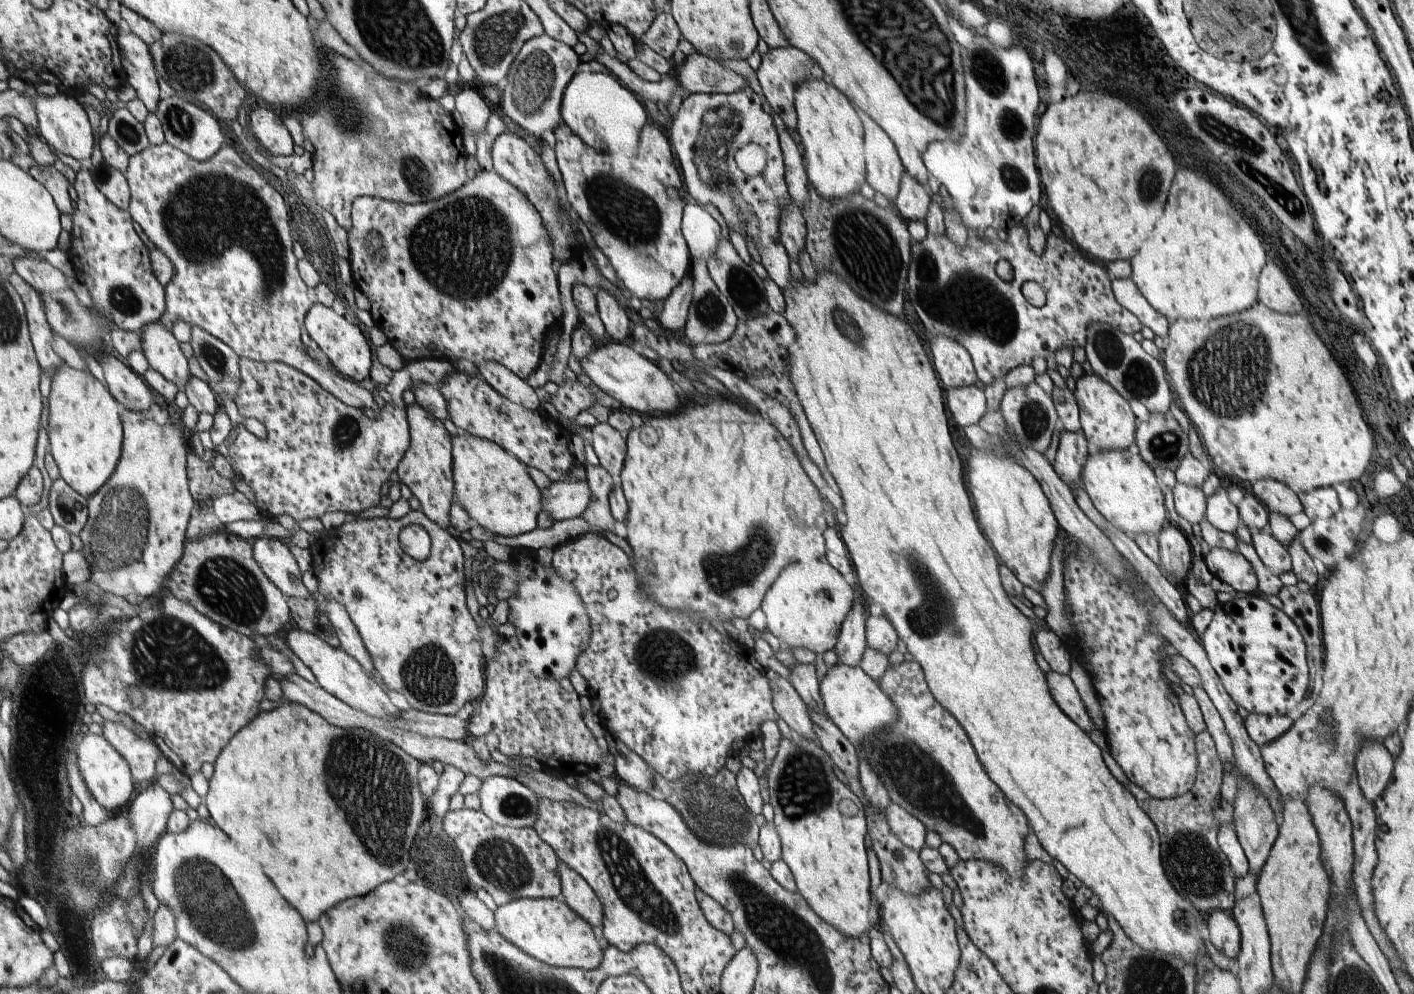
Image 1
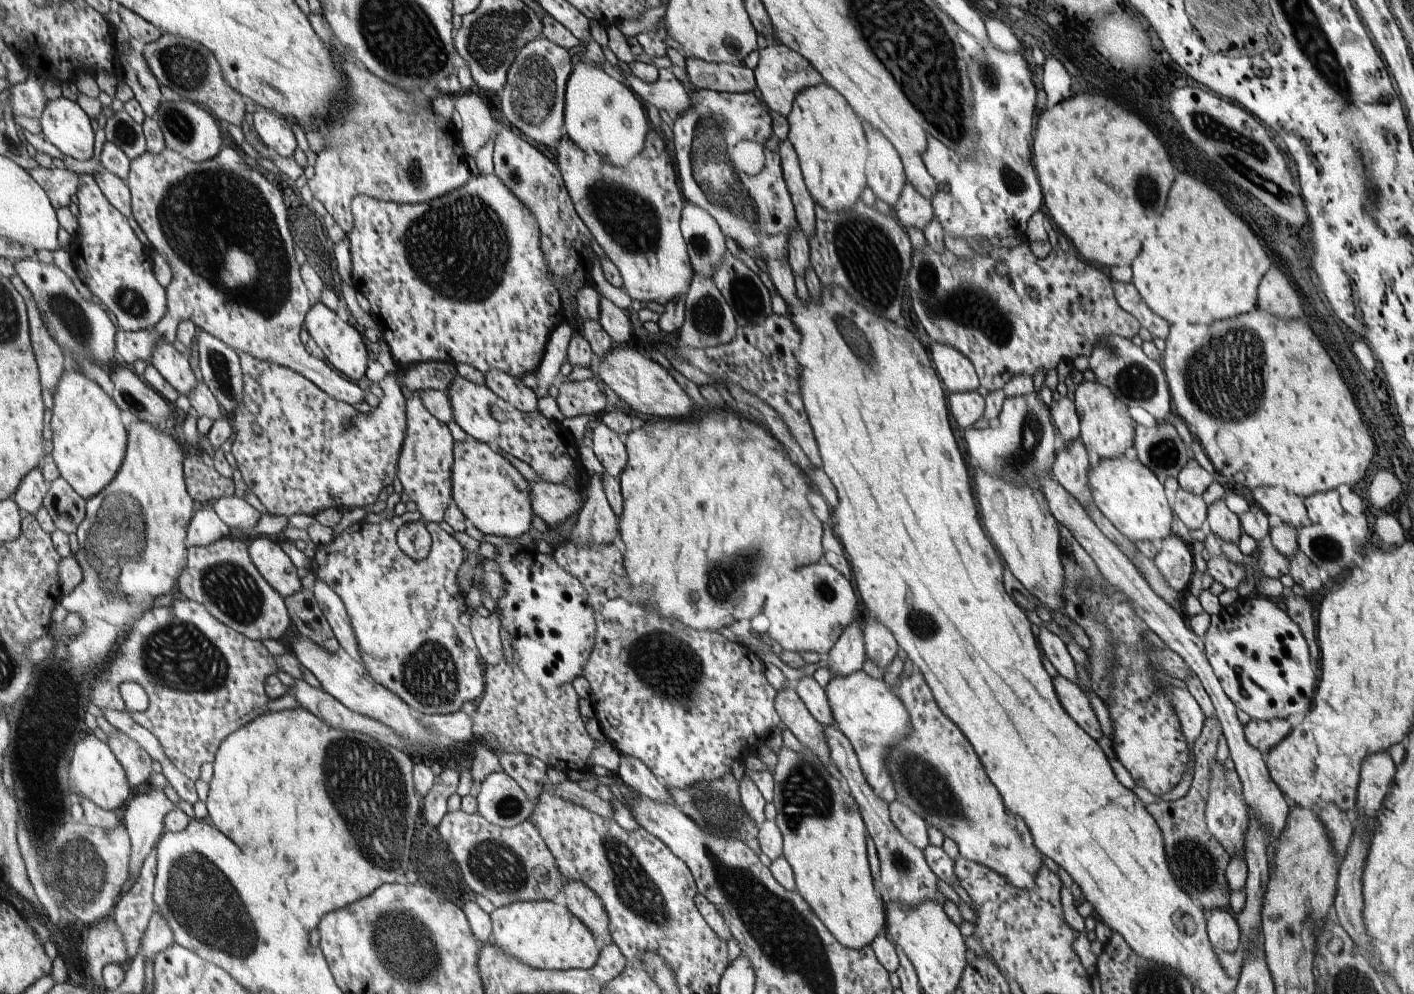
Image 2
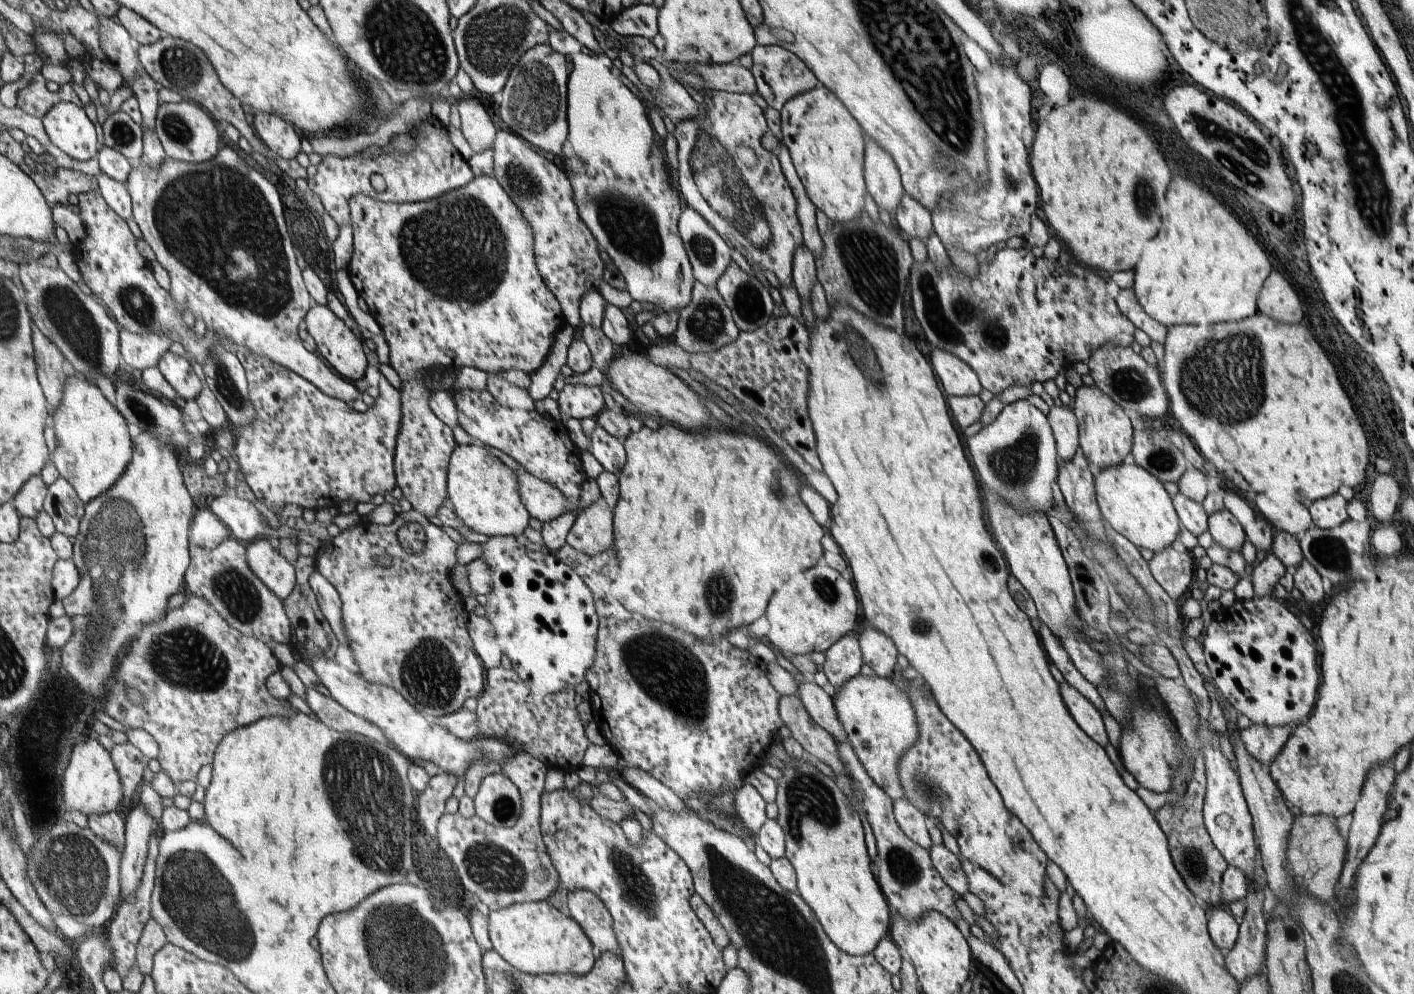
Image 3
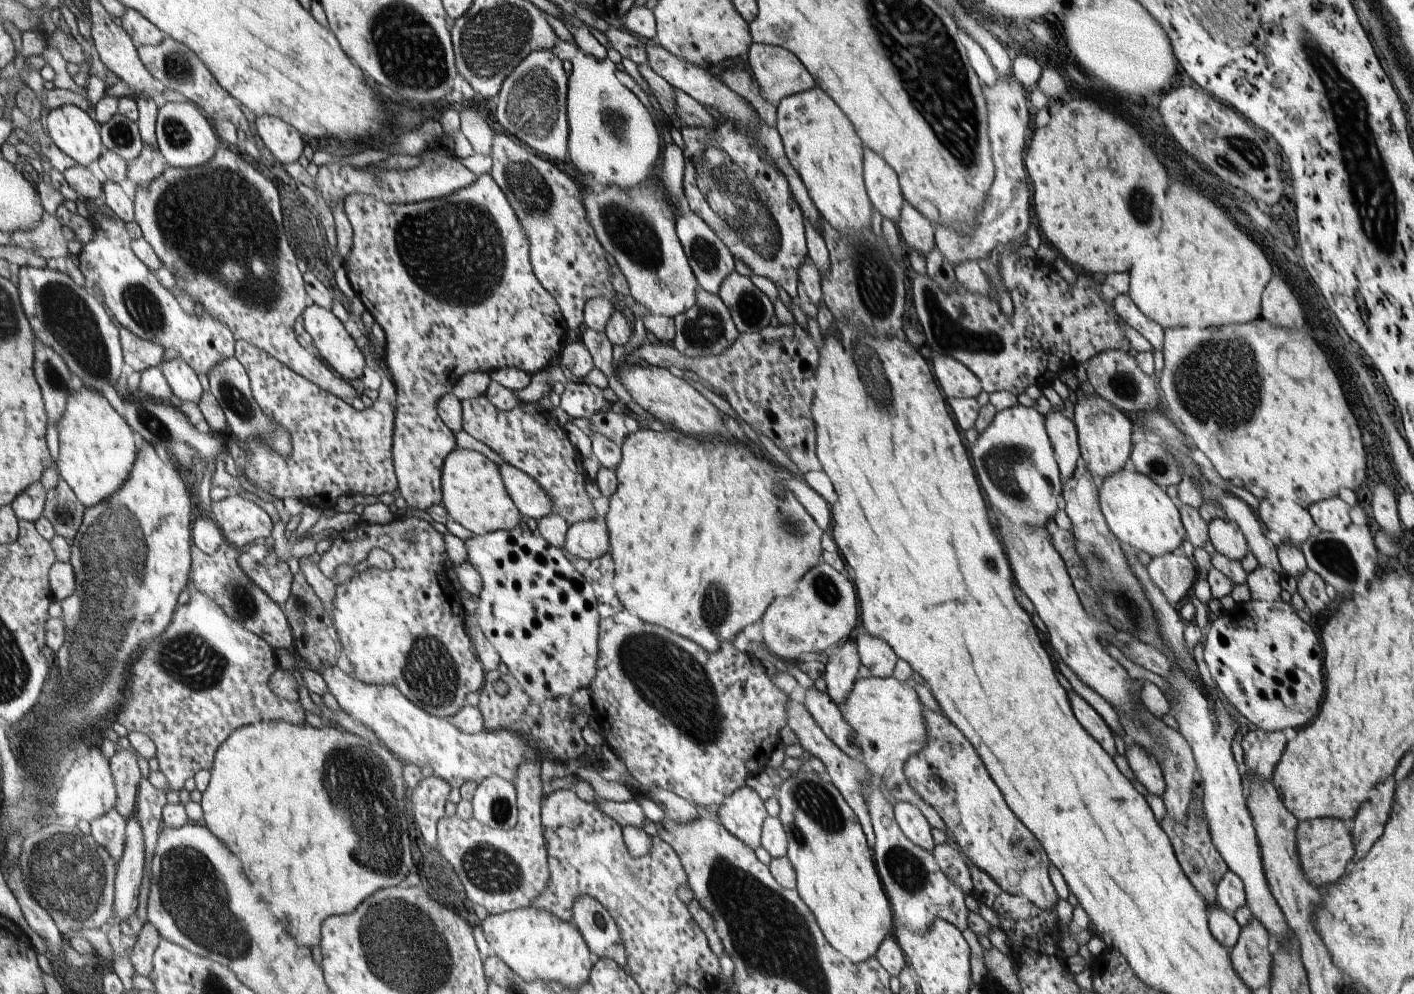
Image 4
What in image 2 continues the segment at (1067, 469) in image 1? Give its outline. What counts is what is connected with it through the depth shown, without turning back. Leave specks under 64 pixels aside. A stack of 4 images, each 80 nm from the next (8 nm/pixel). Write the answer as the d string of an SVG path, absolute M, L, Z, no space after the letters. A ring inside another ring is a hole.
M1079 439L1057 450L1052 476L1072 498L1076 498L1084 510L1094 506L1094 498L1088 486L1089 470L1088 452Z

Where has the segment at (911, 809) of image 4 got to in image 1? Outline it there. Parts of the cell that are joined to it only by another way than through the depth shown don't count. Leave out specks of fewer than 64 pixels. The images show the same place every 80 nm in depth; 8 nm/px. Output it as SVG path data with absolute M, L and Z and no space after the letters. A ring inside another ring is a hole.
M893 802L884 812L890 831L906 847L920 853L925 848L925 837L927 836L924 824Z

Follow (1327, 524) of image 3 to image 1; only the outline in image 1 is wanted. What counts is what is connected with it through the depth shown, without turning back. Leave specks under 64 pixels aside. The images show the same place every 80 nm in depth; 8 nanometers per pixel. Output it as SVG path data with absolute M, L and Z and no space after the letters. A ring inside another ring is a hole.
M1330 487L1316 488L1316 490L1310 490L1308 492L1302 492L1298 494L1300 503L1304 508L1303 512L1310 521L1328 518L1334 514L1334 510L1340 506L1338 504L1338 495L1336 496L1336 490Z

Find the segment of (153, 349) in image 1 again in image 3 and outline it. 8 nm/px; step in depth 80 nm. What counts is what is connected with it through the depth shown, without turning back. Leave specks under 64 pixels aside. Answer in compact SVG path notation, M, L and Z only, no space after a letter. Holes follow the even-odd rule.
M168 350L158 360L157 368L166 381L176 390L176 394L186 402L193 402L202 391L202 382L194 374L191 362L182 356L176 356Z

